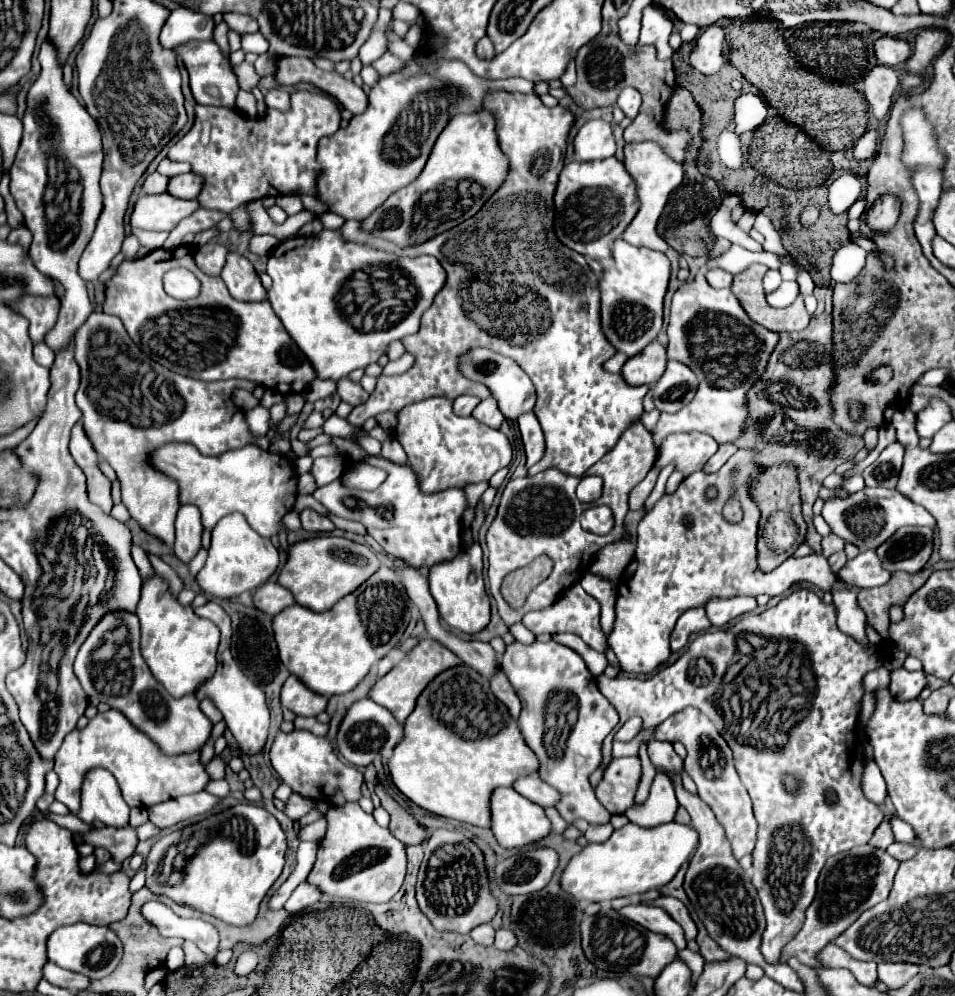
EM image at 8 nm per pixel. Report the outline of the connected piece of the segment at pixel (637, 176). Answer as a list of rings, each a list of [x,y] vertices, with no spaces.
[[[642,141],[642,143],[626,143],[626,147],[624,147],[624,165],[626,165],[628,173],[636,181],[636,193],[638,193],[638,199],[640,199],[640,211],[634,217],[634,221],[628,225],[628,229],[624,231],[622,237],[624,237],[624,241],[628,241],[632,245],[650,247],[650,249],[656,249],[656,251],[664,253],[668,249],[668,243],[658,235],[656,223],[658,223],[658,219],[662,215],[662,209],[664,209],[664,205],[668,201],[668,195],[684,179],[682,163],[678,163],[670,155],[666,155],[666,151],[658,143]]]

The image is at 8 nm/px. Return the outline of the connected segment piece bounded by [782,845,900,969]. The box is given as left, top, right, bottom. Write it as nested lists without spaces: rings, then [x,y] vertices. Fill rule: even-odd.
[[[860,845],[856,849],[830,857],[820,873],[822,877],[820,887],[818,887],[816,899],[806,911],[804,927],[784,947],[782,961],[786,963],[790,957],[798,957],[804,965],[822,969],[824,965],[818,959],[820,949],[824,949],[824,945],[832,943],[838,935],[842,935],[866,909],[878,905],[880,901],[888,897],[898,867],[900,867],[900,861],[888,855],[886,849],[876,849],[872,845]]]

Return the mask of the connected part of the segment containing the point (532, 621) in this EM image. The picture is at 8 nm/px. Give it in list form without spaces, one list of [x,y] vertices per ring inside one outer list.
[[[580,583],[572,585],[572,589],[568,589],[556,603],[552,603],[548,609],[542,609],[542,611],[532,611],[532,613],[526,613],[522,623],[534,633],[574,633],[578,637],[584,639],[584,643],[588,643],[592,649],[604,653],[606,649],[606,637],[600,629],[600,603],[588,595]]]

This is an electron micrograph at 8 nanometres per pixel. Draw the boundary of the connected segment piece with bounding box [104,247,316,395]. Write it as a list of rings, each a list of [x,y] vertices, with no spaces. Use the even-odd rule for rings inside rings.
[[[188,247],[172,251],[156,249],[142,259],[124,261],[118,267],[118,273],[108,281],[104,313],[120,317],[132,341],[150,359],[184,377],[200,381],[238,377],[280,395],[302,393],[316,379],[312,363],[294,345],[270,301],[244,303],[234,299],[220,277],[204,275],[196,267]],[[174,267],[184,267],[198,277],[202,283],[198,297],[180,301],[164,291],[162,277]]]

